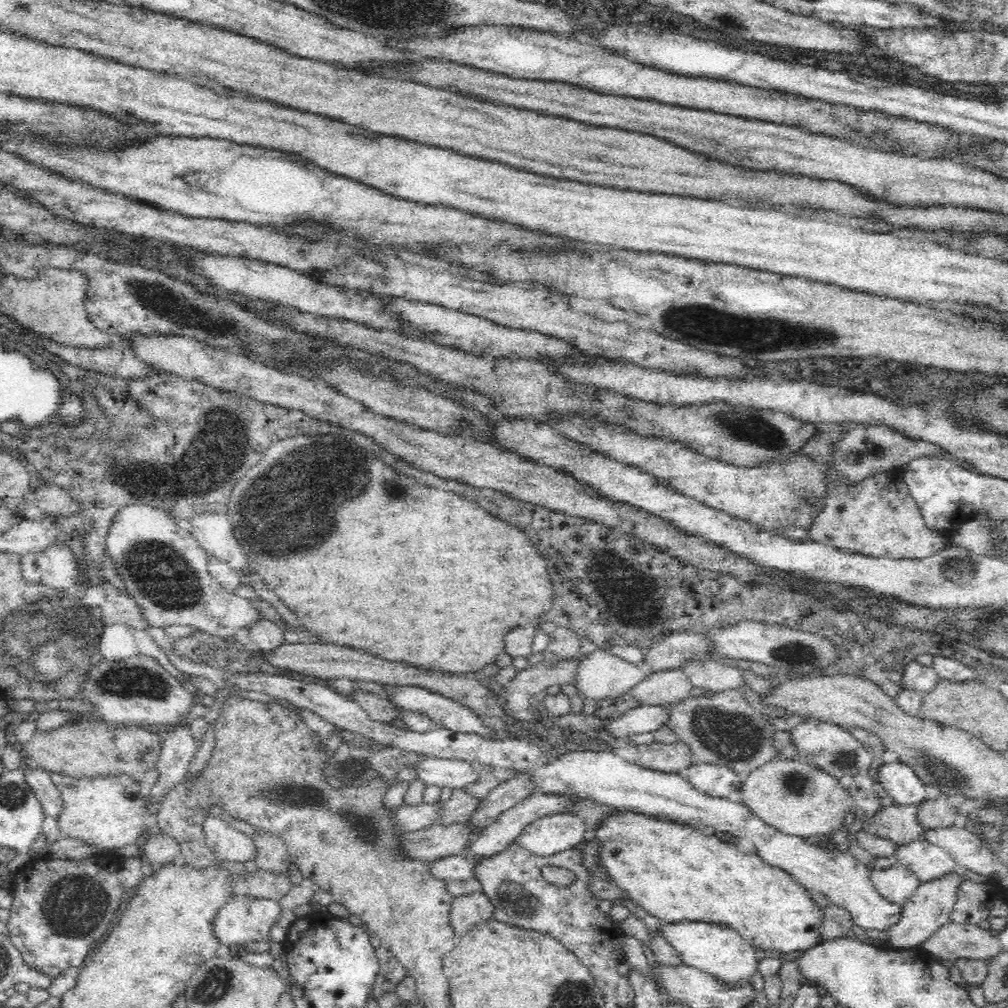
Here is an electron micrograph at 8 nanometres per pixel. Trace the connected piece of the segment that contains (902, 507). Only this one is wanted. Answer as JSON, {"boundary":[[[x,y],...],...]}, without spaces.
{"boundary":[[[858,423],[821,425],[818,434],[803,448],[814,463],[820,463],[827,470],[827,498],[808,528],[810,540],[841,551],[878,558],[921,559],[940,552],[945,547],[942,535],[925,523],[922,509],[910,495],[909,485],[905,483],[901,469],[882,470],[874,473],[874,476],[856,481],[837,472],[840,444],[855,427],[858,427]]]}

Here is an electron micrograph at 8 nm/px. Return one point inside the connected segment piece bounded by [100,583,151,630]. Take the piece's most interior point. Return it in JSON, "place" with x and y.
{"place":[120,608]}

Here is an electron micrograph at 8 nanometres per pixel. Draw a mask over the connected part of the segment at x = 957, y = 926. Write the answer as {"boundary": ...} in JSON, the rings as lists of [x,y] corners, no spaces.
{"boundary":[[[954,921],[939,928],[920,946],[939,961],[968,958],[978,962],[981,959],[995,957],[1004,950],[998,934],[991,929]]]}

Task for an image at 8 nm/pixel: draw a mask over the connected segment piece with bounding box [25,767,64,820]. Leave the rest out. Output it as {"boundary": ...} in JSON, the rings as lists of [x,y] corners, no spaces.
{"boundary":[[[36,767],[35,769],[28,769],[25,777],[28,786],[31,786],[38,800],[41,801],[45,815],[52,816],[57,820],[63,811],[64,799],[61,797],[61,792],[56,788],[49,773],[43,768]]]}

